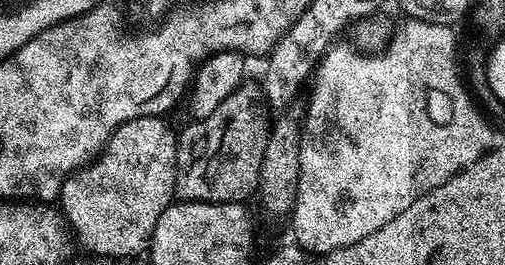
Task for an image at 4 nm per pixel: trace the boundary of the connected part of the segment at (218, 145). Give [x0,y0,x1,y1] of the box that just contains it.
[175,83,269,203]

